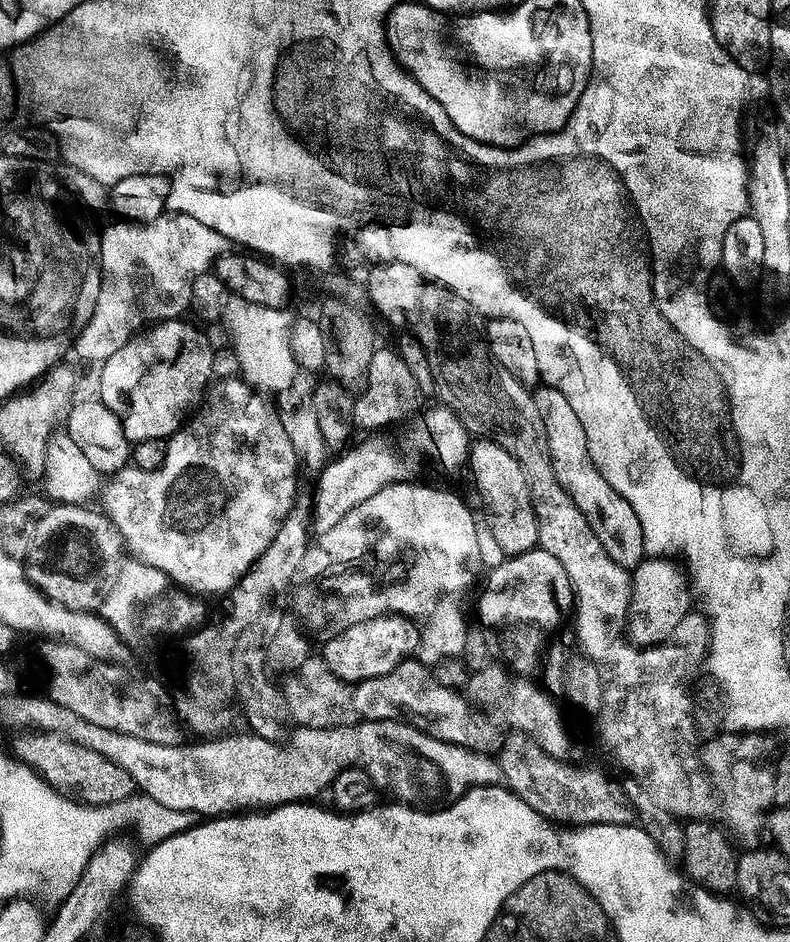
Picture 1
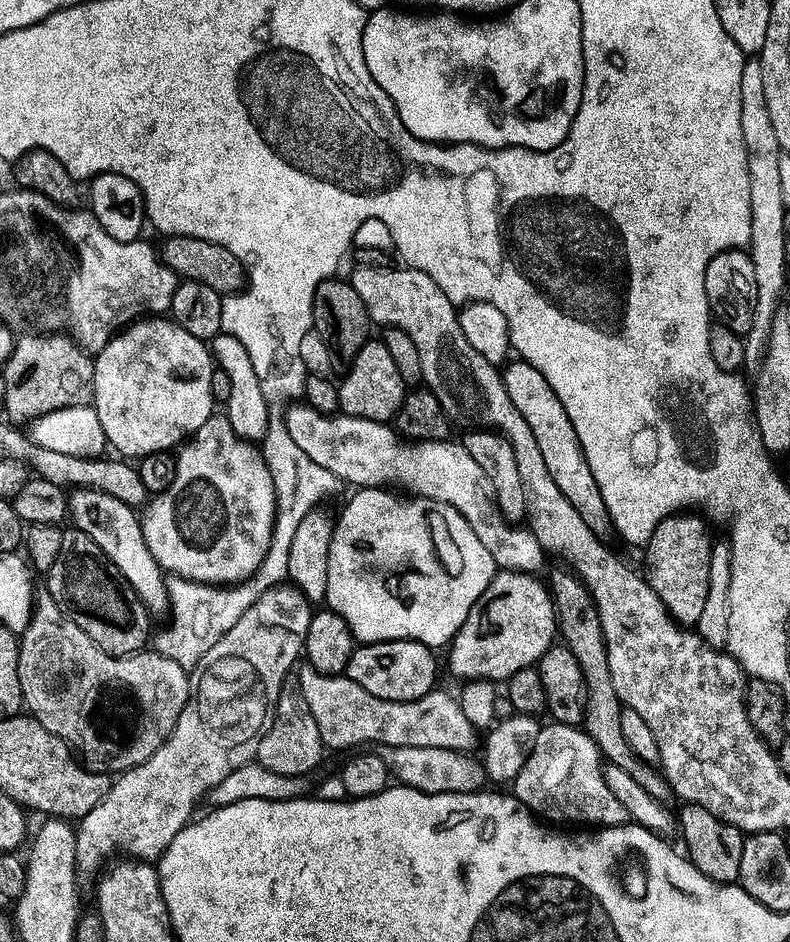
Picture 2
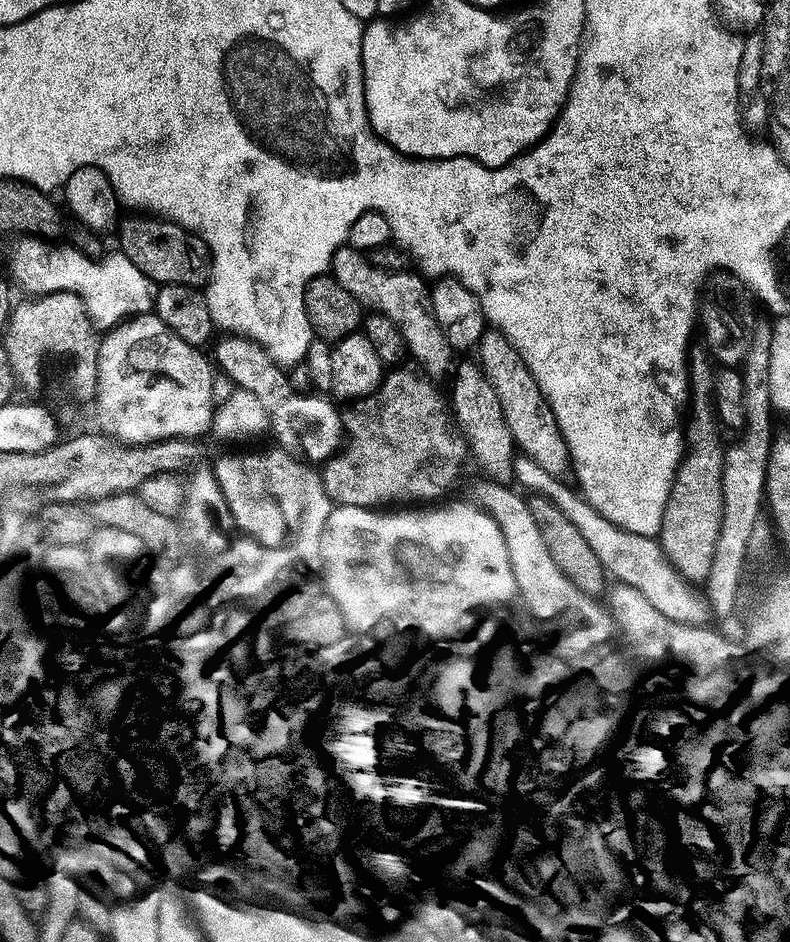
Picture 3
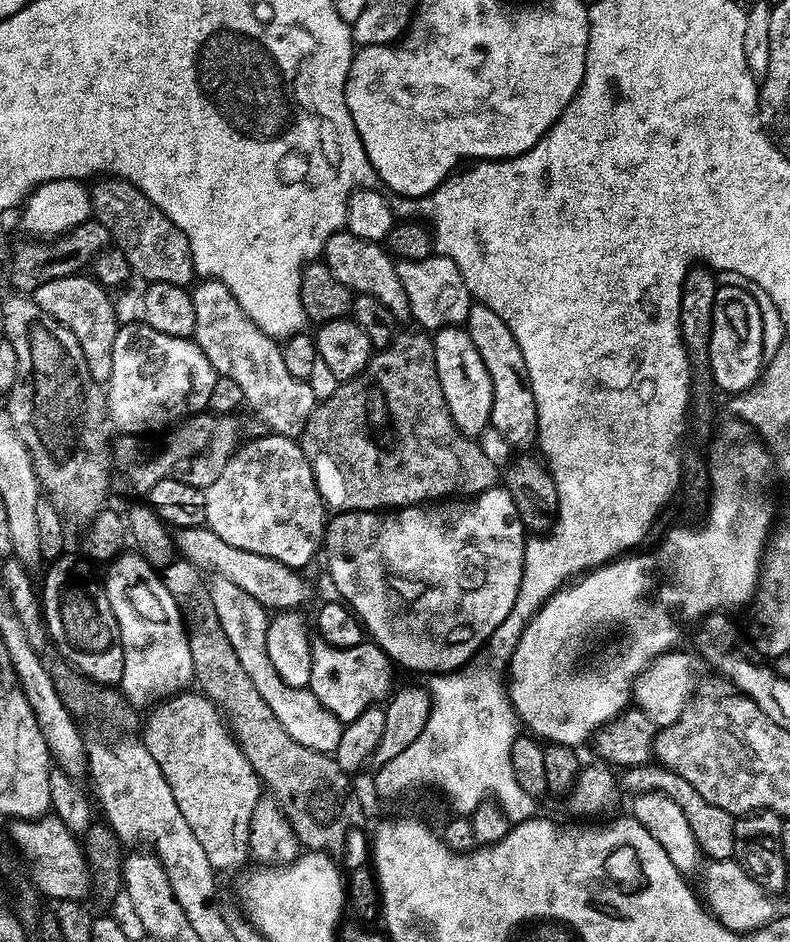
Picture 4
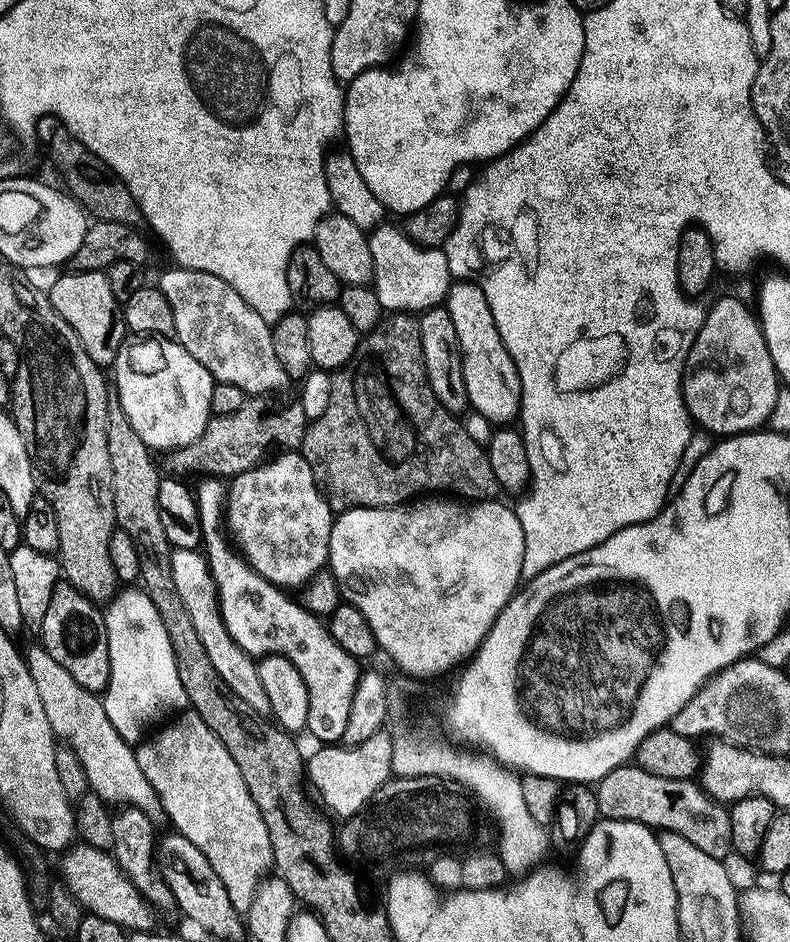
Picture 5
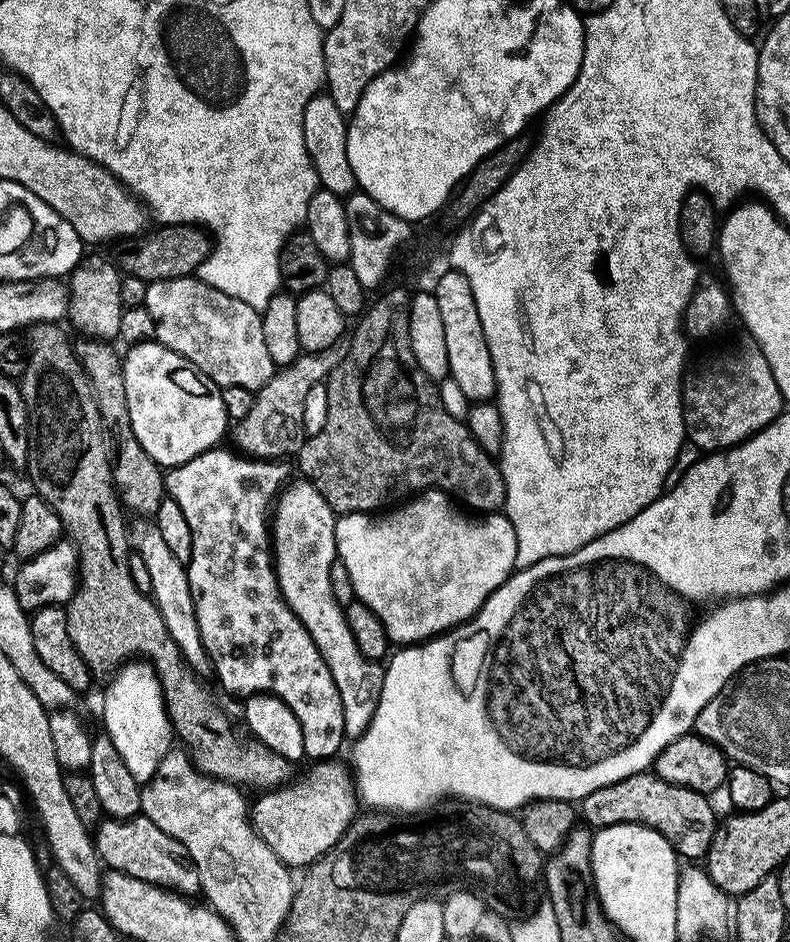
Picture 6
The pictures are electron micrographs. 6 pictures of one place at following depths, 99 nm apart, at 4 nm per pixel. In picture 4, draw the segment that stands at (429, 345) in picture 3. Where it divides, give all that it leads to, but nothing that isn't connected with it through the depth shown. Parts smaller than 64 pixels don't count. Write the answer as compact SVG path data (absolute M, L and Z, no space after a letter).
M346 230L334 234L324 247L323 263L328 269L356 296L373 296L378 302L383 302L396 316L397 321L406 322L412 320L412 311L406 298L406 290L400 281L400 274L392 256L386 251L384 244L366 242L362 238L354 238Z

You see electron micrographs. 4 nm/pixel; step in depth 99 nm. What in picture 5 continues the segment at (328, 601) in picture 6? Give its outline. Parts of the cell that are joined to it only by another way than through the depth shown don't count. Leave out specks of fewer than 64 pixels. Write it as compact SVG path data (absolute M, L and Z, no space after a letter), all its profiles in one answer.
M284 450L276 457L265 459L246 474L235 477L228 489L226 528L253 573L285 590L303 589L320 572L329 567L330 538L334 523L334 508L322 494L310 462L296 450Z

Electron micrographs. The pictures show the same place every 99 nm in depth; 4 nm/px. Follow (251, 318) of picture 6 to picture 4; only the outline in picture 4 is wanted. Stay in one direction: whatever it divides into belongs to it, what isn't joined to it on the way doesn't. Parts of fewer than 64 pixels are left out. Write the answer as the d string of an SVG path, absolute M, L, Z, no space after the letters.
M208 278L200 283L190 292L197 319L194 342L202 354L206 354L217 376L231 378L239 386L245 405L249 409L252 407L272 427L269 429L275 435L299 441L318 407L314 390L310 390L306 380L294 378L286 370L281 345L254 326L221 280Z

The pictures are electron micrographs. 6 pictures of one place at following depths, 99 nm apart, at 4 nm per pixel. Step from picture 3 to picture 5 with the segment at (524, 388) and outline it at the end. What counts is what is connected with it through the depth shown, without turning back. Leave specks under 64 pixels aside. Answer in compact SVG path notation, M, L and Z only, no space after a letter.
M456 282L448 292L446 307L454 322L454 330L458 330L458 346L464 355L471 411L482 415L494 426L511 425L520 415L522 378L514 358L510 358L510 350L506 350L502 342L502 334L498 330L498 322L494 322L490 302L486 302L486 294L479 284Z

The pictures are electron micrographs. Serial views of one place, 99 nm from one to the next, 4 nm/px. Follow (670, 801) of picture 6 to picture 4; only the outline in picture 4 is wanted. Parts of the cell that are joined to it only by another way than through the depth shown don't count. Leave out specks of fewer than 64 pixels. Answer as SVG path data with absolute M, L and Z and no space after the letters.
M645 766L643 768L630 768L623 773L622 788L625 793L639 794L641 792L660 792L666 798L670 798L682 808L682 814L686 814L690 821L690 830L694 830L694 838L698 838L698 846L701 853L709 861L731 860L736 855L734 850L734 830L736 820L726 810L718 810L718 806L706 802L686 778L674 774L663 766Z

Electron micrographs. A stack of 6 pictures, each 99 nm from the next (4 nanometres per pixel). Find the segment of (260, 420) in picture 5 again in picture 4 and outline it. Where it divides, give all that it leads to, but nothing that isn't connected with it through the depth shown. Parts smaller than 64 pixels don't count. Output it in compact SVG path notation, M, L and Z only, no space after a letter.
M196 414L176 426L181 428L173 427L167 434L157 435L160 436L157 440L146 441L144 448L136 441L139 439L135 435L121 435L124 437L121 440L119 437L114 444L115 475L120 475L128 483L129 490L137 492L140 495L137 497L140 498L147 497L156 484L166 479L174 479L185 483L186 486L207 490L214 486L224 467L232 461L241 447L238 421L236 416Z

